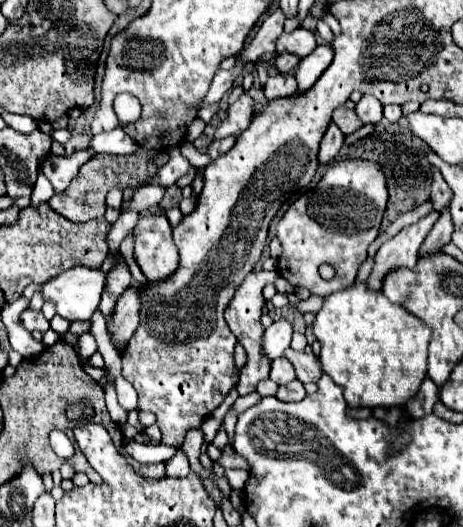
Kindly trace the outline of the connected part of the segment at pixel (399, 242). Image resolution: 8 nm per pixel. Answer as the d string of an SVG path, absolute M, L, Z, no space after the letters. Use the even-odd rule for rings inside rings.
M429 212L419 222L405 226L399 234L395 234L391 240L387 240L377 250L373 272L367 278L367 284L373 290L381 288L381 280L383 280L383 274L387 274L387 270L393 270L399 266L415 268L415 264L419 260L419 248L425 242L425 238L431 232L437 218L439 218L439 212Z

